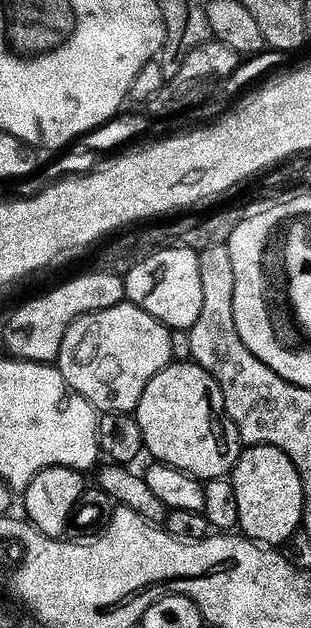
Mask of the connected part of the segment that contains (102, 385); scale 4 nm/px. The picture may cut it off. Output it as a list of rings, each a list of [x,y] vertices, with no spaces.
[[[125,301],[121,306],[113,306],[107,310],[77,318],[64,336],[64,344],[60,348],[60,356],[56,365],[70,389],[75,390],[80,396],[84,396],[84,400],[88,400],[95,411],[106,414],[133,415],[144,396],[147,384],[165,366],[171,365],[170,337],[172,337],[171,331],[164,323],[157,322],[139,306]]]

